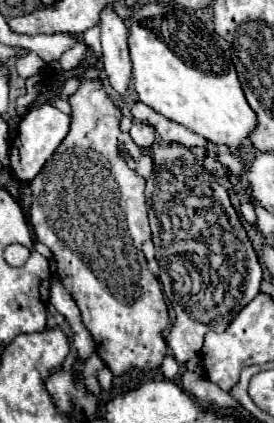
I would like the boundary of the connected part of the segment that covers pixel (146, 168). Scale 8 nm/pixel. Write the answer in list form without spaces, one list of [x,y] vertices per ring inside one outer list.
[[[142,155],[142,159],[138,163],[134,163],[132,158],[127,158],[127,164],[130,168],[134,169],[137,173],[140,173],[142,177],[148,177],[154,169],[154,161],[150,155]]]

